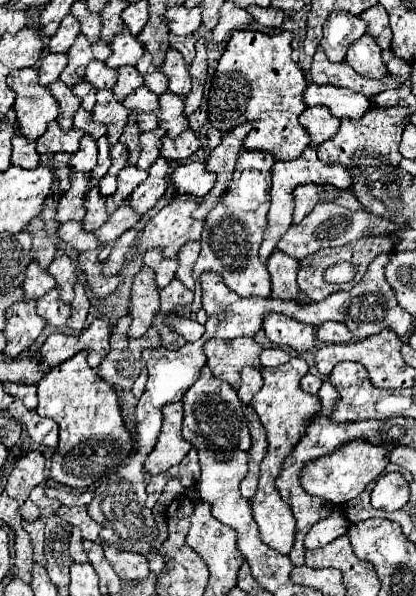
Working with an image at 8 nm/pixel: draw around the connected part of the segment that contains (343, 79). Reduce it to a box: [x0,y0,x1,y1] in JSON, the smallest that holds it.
[310,48,400,98]

